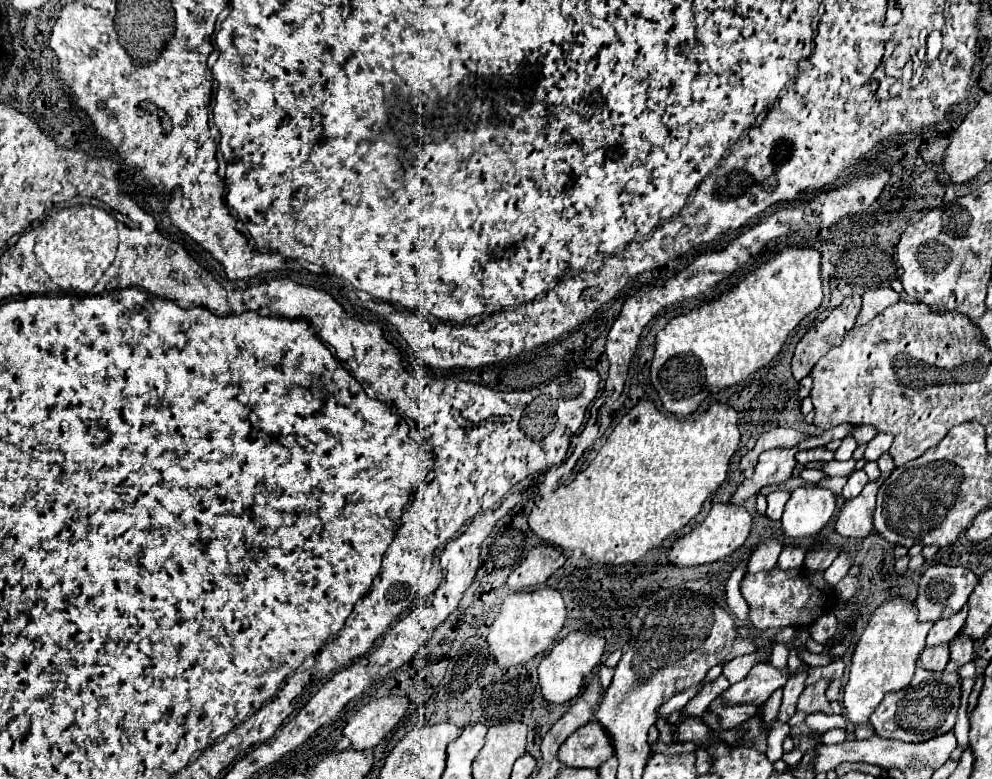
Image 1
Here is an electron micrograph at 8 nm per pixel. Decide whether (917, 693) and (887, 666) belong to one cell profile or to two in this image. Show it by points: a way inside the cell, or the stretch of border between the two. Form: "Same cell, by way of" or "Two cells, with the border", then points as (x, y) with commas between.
Two cells, with the border (869, 724), (870, 716), (873, 715), (874, 710), (876, 710), (887, 695), (891, 695), (894, 692), (898, 693), (904, 688), (910, 687), (917, 668)

